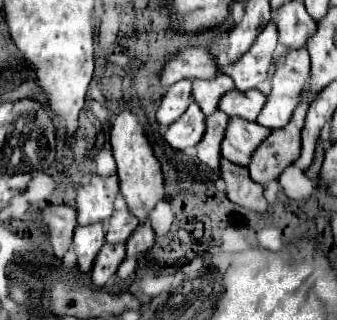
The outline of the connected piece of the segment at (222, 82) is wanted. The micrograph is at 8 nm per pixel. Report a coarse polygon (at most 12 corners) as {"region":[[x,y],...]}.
{"region":[[227,74],[193,80],[193,100],[205,116],[217,110],[219,98],[233,90]]}

